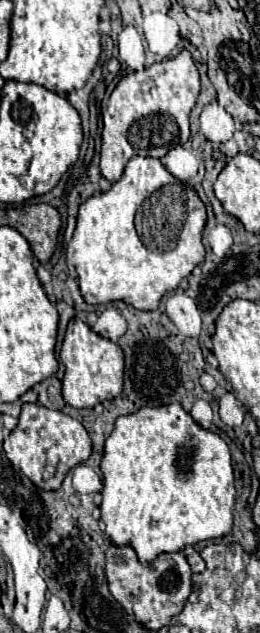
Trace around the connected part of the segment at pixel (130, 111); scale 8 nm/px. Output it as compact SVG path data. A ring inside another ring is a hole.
M188 50L178 56L156 62L140 72L124 76L114 92L110 94L104 112L104 132L102 132L102 152L100 152L100 172L106 180L116 182L126 162L134 156L162 158L174 146L182 146L190 138L188 116L196 106L200 94L200 74Z

